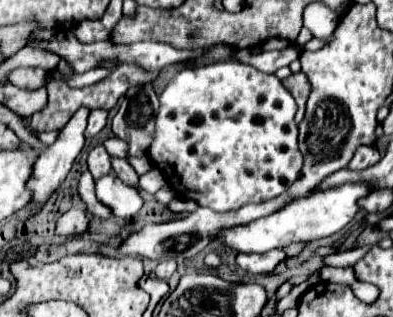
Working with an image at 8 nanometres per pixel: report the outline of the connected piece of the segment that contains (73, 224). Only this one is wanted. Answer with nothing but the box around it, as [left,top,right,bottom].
[55,209,89,235]

